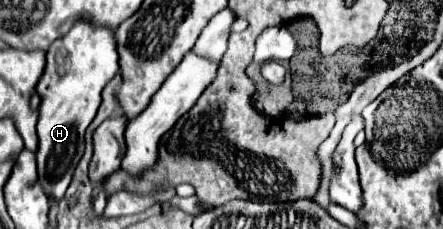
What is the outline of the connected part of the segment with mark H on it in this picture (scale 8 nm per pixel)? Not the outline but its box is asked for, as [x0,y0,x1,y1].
[37,20,119,200]

